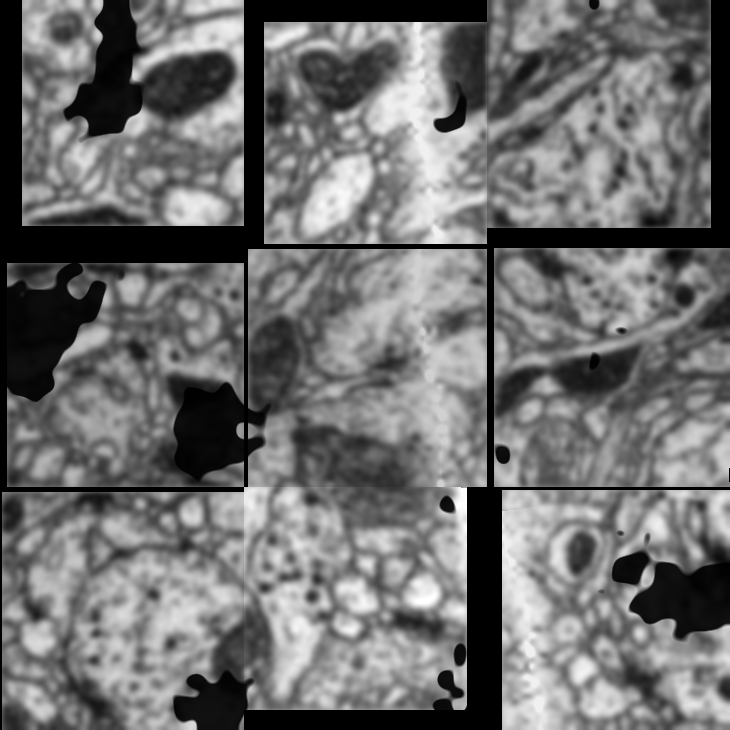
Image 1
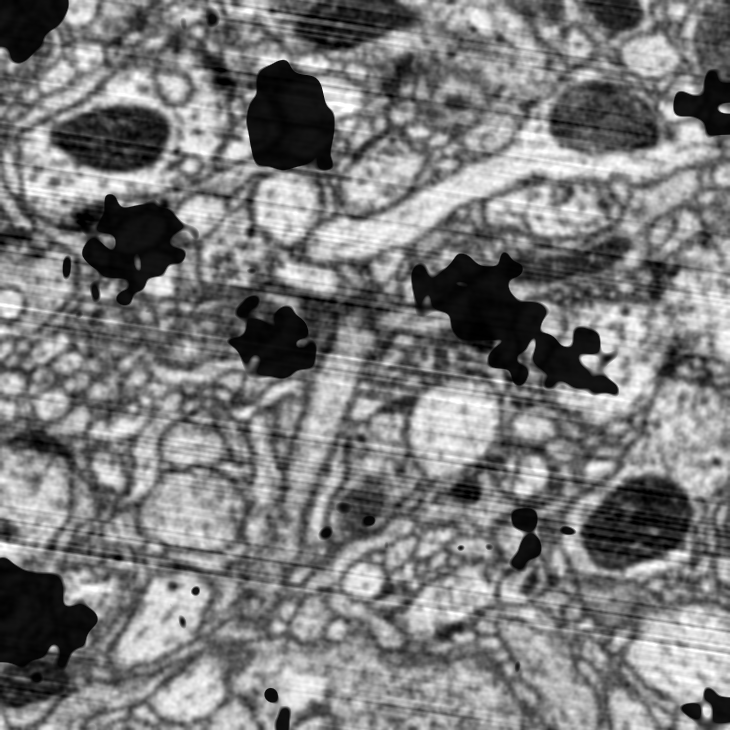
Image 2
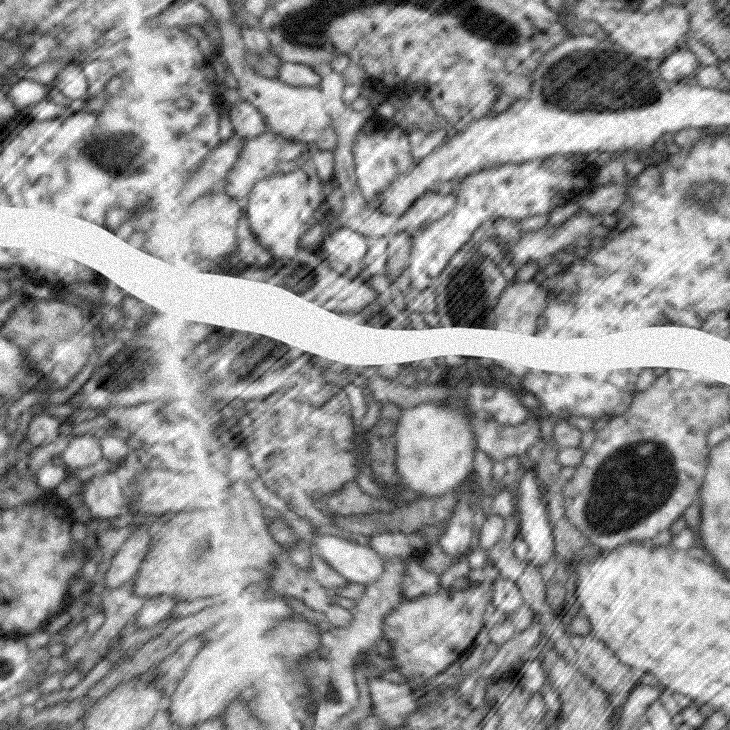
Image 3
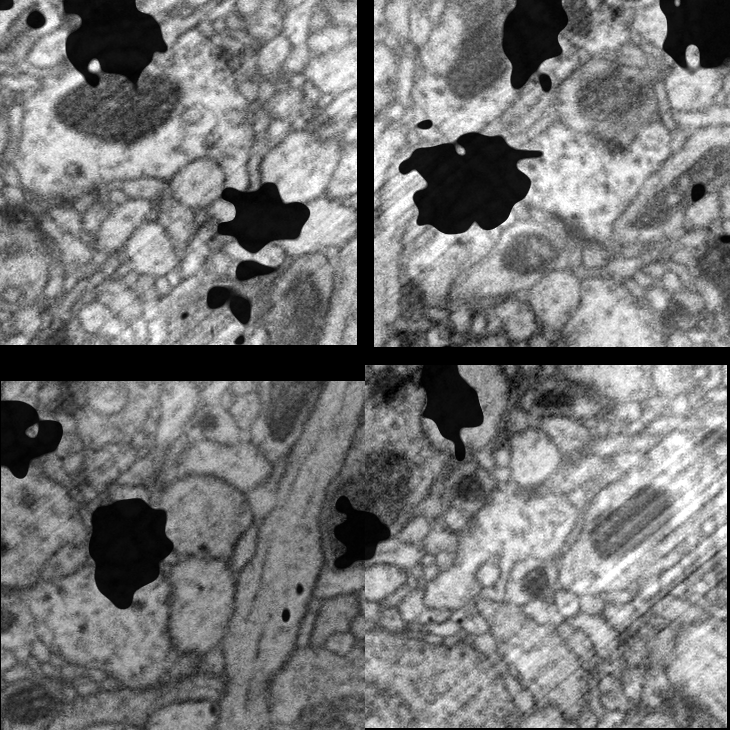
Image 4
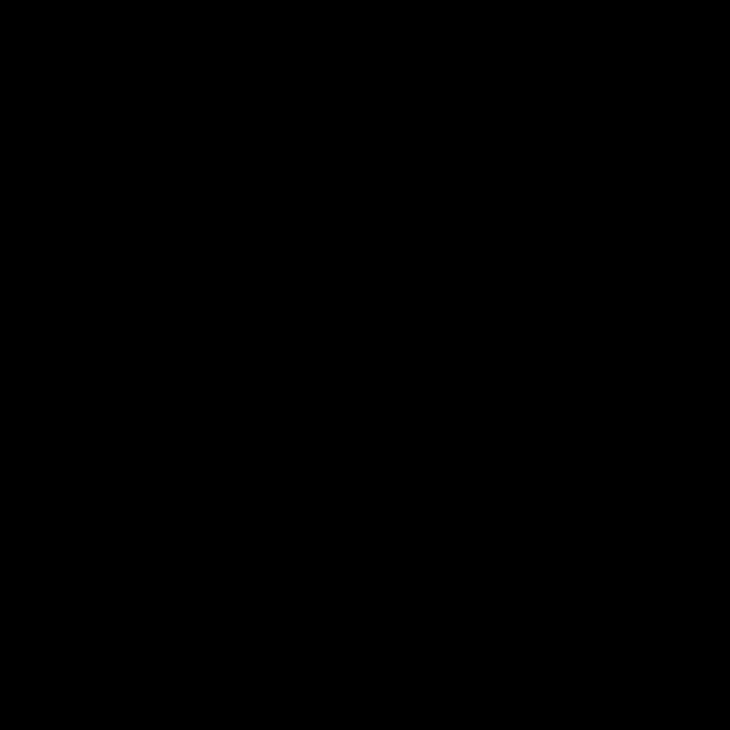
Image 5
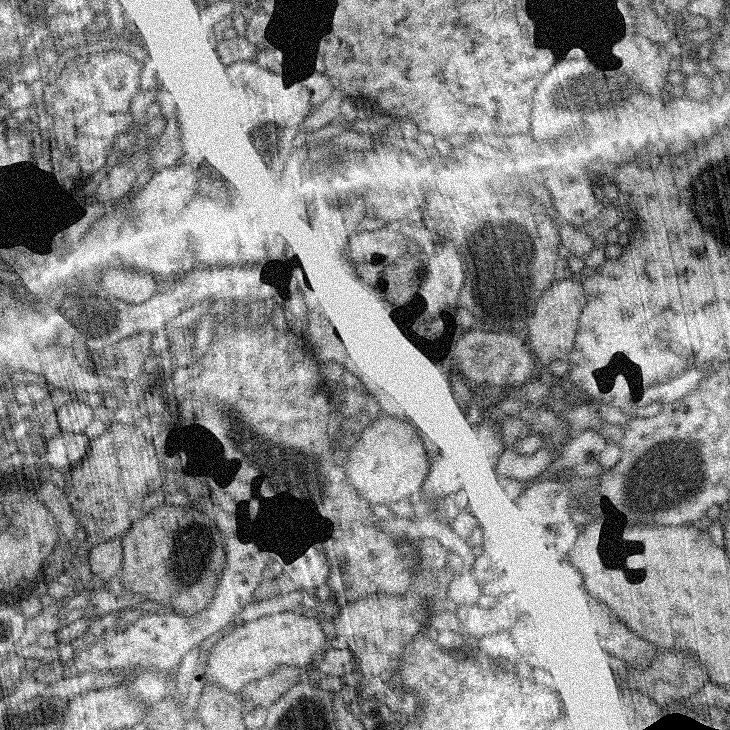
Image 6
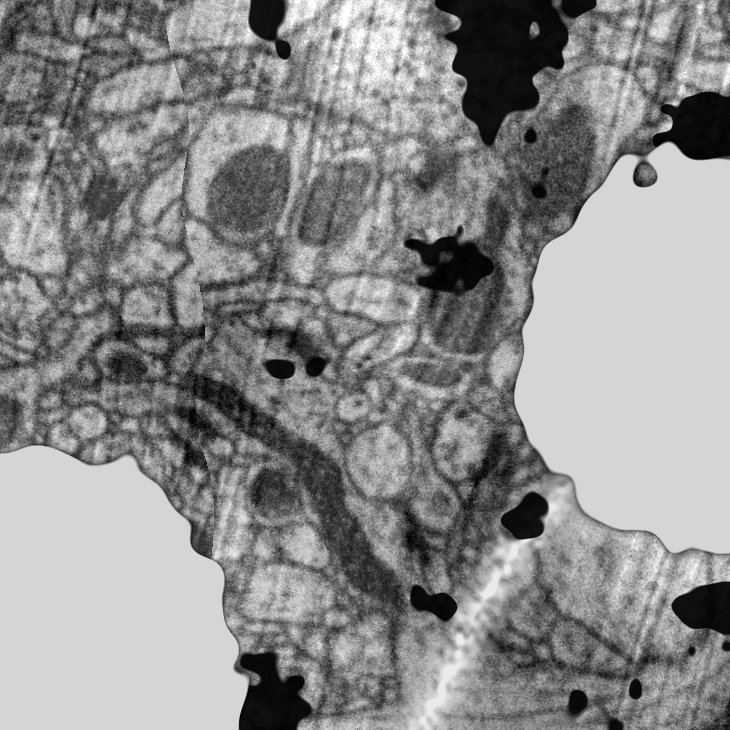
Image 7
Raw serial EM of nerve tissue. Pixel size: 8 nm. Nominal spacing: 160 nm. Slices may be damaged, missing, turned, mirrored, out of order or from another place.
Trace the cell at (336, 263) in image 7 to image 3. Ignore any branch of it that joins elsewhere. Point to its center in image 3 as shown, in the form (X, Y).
(379, 155)

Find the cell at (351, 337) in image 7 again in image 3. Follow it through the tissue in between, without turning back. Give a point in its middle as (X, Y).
(399, 249)

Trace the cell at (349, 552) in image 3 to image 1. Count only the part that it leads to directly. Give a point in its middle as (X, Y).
(425, 592)

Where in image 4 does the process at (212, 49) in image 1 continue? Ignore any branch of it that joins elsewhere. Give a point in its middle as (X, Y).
(119, 117)

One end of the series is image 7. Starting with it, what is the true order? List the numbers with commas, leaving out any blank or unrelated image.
7, 6, 3, 2, 4, 1

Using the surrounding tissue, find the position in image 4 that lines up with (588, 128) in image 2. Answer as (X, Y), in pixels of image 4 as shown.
(596, 109)

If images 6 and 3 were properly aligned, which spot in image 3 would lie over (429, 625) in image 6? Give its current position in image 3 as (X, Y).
(464, 646)

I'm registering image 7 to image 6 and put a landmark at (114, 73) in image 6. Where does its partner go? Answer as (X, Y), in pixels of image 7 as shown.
(153, 112)

